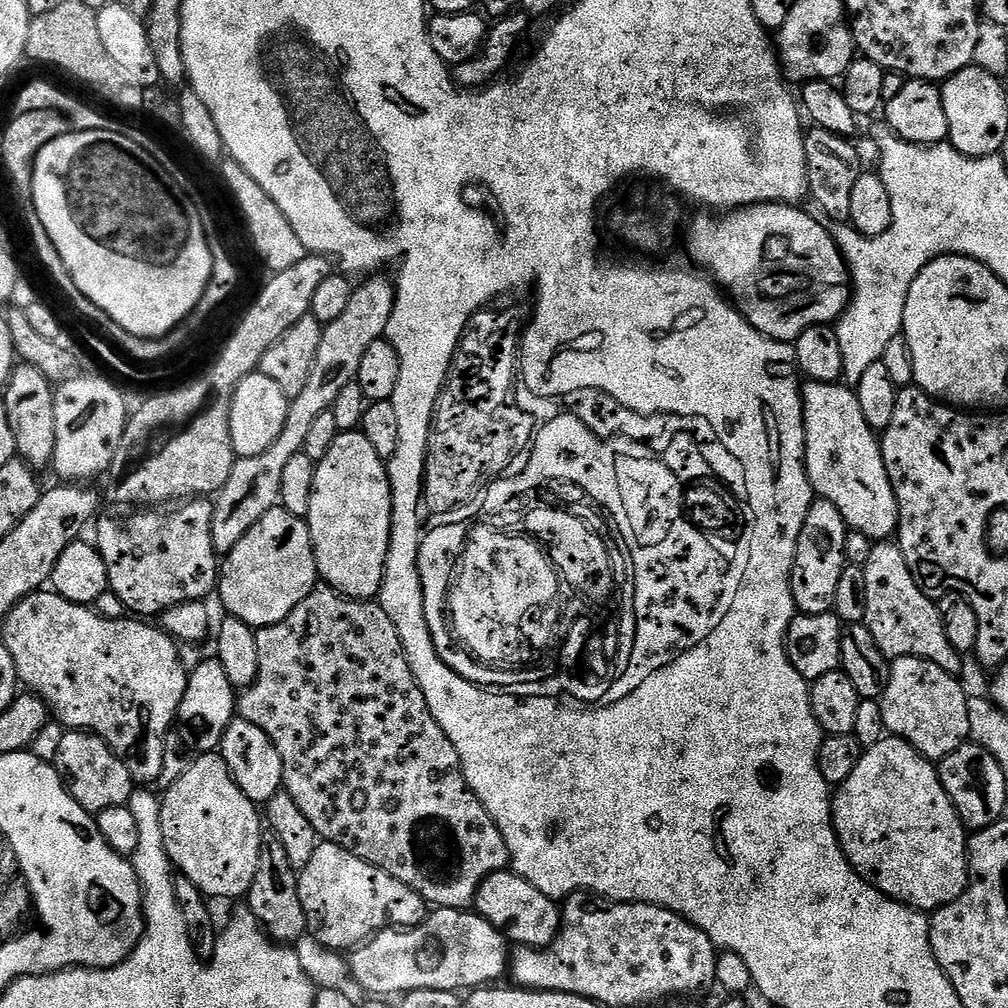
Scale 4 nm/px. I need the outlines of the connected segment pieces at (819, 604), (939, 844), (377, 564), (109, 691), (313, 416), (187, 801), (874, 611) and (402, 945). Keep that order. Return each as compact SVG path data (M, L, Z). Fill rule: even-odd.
M813 499L806 514L806 522L802 526L802 534L798 534L798 546L792 567L792 597L797 613L813 616L835 609L834 594L838 594L838 581L842 579L842 570L848 564L844 547L849 531L847 522L842 514L838 514L838 506L834 506L834 502Z
M885 735L883 740L861 751L858 766L854 766L854 774L850 774L850 778L846 778L846 782L842 782L835 789L832 798L832 825L836 827L836 837L846 854L848 865L870 886L874 886L882 894L886 894L900 904L905 904L908 908L915 908L917 912L931 914L937 912L942 906L950 906L950 902L962 898L962 894L968 888L969 833L963 822L960 821L958 810L954 810L954 802L950 802L950 794L946 794L946 790L942 786L937 765L924 757L918 750L914 750L914 746L910 746L905 740L899 740L897 736Z
M357 430L337 434L334 446L330 446L330 450L326 450L317 463L306 519L319 579L341 596L365 602L375 601L384 581L384 567L392 541L392 483L388 481L387 463L378 450L370 446L363 432Z
M41 590L30 593L26 599L13 606L8 617L2 622L2 628L4 628L2 643L6 646L6 650L14 662L19 683L23 687L25 684L28 687L25 689L29 693L39 696L48 705L51 715L55 719L57 716L65 724L63 726L65 729L83 730L92 733L93 736L101 736L107 742L108 749L123 762L126 770L130 770L133 781L140 786L152 786L159 781L164 765L164 740L168 737L168 733L173 731L174 725L177 723L182 694L186 694L189 674L186 670L182 670L182 662L178 662L177 641L164 628L152 624L155 623L145 622L140 618L111 620L108 617L100 616L91 607L68 601L55 590Z
M372 274L365 284L357 283L352 290L350 303L346 306L346 314L341 314L335 322L324 325L322 343L318 346L318 356L314 362L314 370L310 370L310 379L302 394L294 398L288 405L288 417L282 434L278 434L278 442L270 446L262 455L254 458L237 459L234 470L230 470L230 478L226 478L226 486L215 493L214 503L214 546L217 553L226 554L238 546L238 542L266 514L280 504L280 487L282 486L282 470L294 454L304 450L306 433L310 425L318 419L318 414L331 412L334 398L346 385L353 383L358 374L358 366L362 366L362 357L366 354L366 346L370 342L381 339L388 331L390 314L396 301L396 286L384 274Z
M200 754L195 757L196 761L192 765L185 767L181 771L180 777L175 780L163 793L160 809L162 810L162 838L164 845L168 851L168 857L171 858L173 865L178 869L179 875L185 876L190 882L194 882L194 886L205 897L213 898L217 896L220 900L239 901L241 898L247 897L250 886L254 882L254 878L258 874L258 862L260 861L260 845L262 843L262 835L260 836L260 824L262 828L262 816L258 813L257 805L253 804L250 798L246 798L246 794L242 794L242 790L236 784L236 780L232 777L232 771L226 766L226 762L218 754Z
M873 543L870 558L866 558L862 567L866 574L866 614L863 624L870 634L874 634L878 650L882 650L889 661L903 656L921 656L942 666L942 670L959 673L962 653L950 646L937 601L918 590L918 582L914 582L914 574L910 574L910 566L906 566L899 543Z
M436 908L429 911L425 915L424 920L420 924L415 924L413 928L399 929L399 928L385 928L383 932L376 933L371 940L360 945L351 953L350 963L353 972L353 978L360 983L368 994L371 994L376 998L392 998L392 995L403 994L406 992L413 992L414 990L446 990L447 992L459 993L460 988L463 990L475 990L481 986L491 985L500 975L505 975L506 969L510 964L510 948L506 943L506 937L504 933L499 932L494 925L490 922L486 922L486 918L476 915L472 910L461 910L458 908Z

